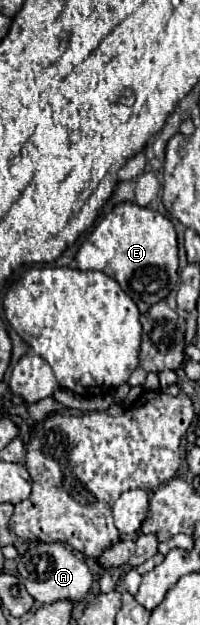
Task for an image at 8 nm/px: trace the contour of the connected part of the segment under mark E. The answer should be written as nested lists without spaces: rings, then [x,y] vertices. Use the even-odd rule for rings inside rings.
[[[119,203],[79,247],[75,261],[81,271],[103,271],[133,299],[147,305],[163,301],[179,280],[177,234],[171,221],[135,203]]]

